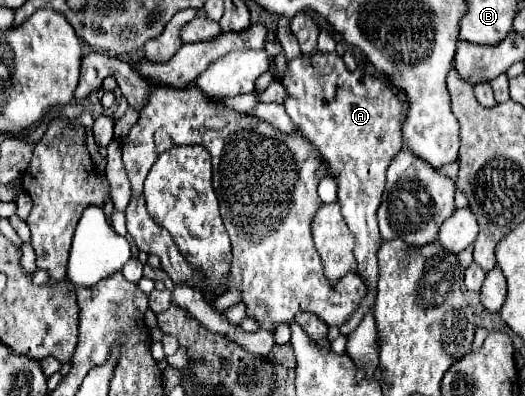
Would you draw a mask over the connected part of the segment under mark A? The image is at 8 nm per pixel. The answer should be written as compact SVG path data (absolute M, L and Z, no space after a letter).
M313 53L295 57L287 63L287 71L277 77L285 89L285 111L301 129L319 153L327 161L335 181L339 185L339 203L347 227L355 235L355 261L359 263L359 277L369 291L377 289L379 265L377 251L381 247L377 227L377 207L385 187L387 163L401 151L401 121L405 107L397 93L381 81L361 69L347 71L343 59L337 53Z

